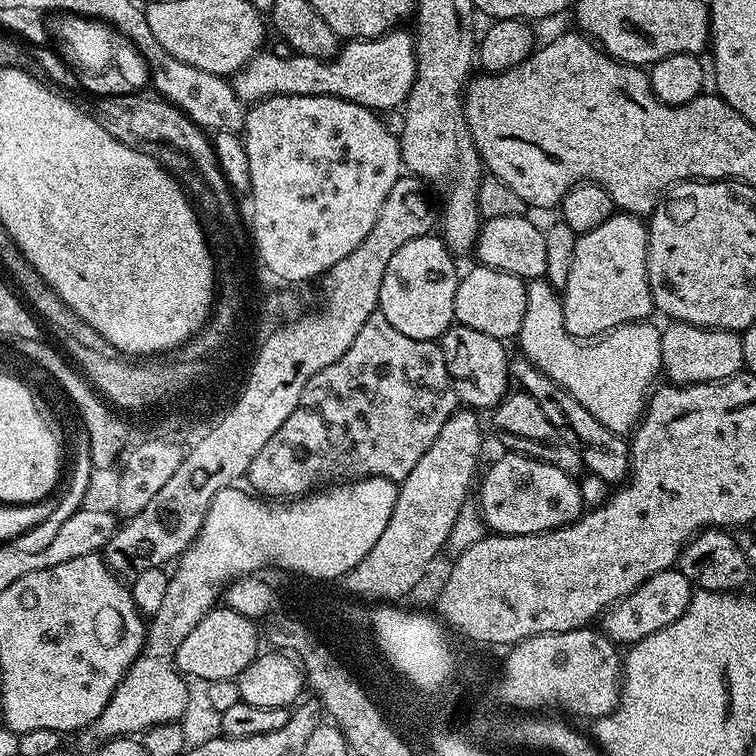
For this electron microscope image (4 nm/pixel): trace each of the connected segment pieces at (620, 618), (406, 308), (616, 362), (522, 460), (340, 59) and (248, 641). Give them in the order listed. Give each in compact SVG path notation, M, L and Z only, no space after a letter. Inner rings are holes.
M673 566L646 578L624 600L612 605L607 612L603 613L602 631L609 636L613 644L617 646L631 646L642 638L670 626L686 610L686 606L692 601L694 589L687 578L680 573L679 568Z
M439 235L410 238L406 246L400 247L390 257L390 263L386 266L380 291L379 315L384 316L394 330L402 330L406 338L439 341L456 318L454 294L458 271L455 263L457 261Z
M547 282L528 284L526 318L522 318L518 343L520 343L519 351L535 368L550 374L550 378L554 378L558 386L570 390L570 394L574 394L574 398L578 398L578 402L582 402L582 406L586 406L586 410L590 410L590 414L594 414L594 418L598 418L602 426L610 426L610 430L621 434L631 433L640 423L642 409L646 403L646 393L657 383L656 375L659 377L662 372L660 332L652 322L623 324L591 342L585 342L583 339L571 336L566 330L561 297Z
M505 451L488 468L480 484L478 511L484 527L498 536L525 536L550 532L580 519L585 507L579 483L558 466L550 466L520 452Z
M404 30L386 32L383 36L373 36L370 40L348 40L331 60L319 60L295 54L288 58L276 58L269 50L261 51L249 64L231 77L232 89L243 102L268 100L271 96L337 96L360 104L363 108L399 109L416 80L416 41L411 31L400 31Z
M217 606L211 612L207 612L182 638L182 642L176 648L175 667L185 677L195 678L197 681L207 682L209 680L235 680L250 666L250 662L261 651L262 636L256 633L257 621L246 618L227 606Z

